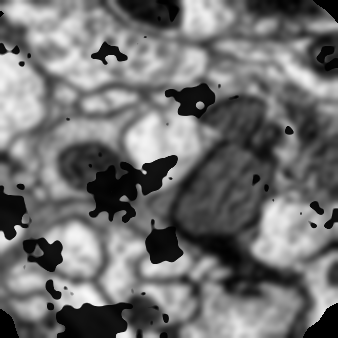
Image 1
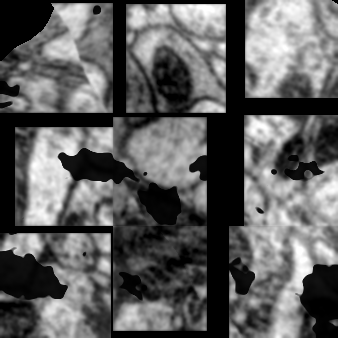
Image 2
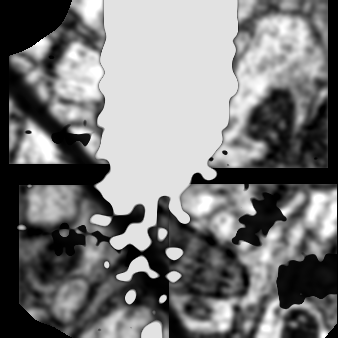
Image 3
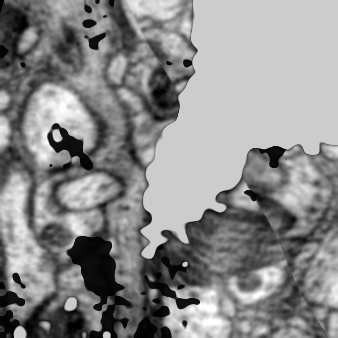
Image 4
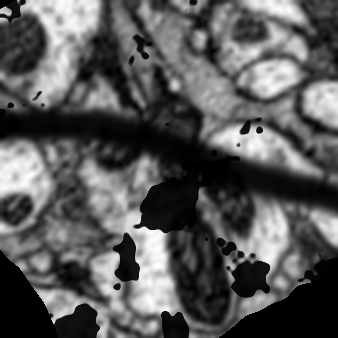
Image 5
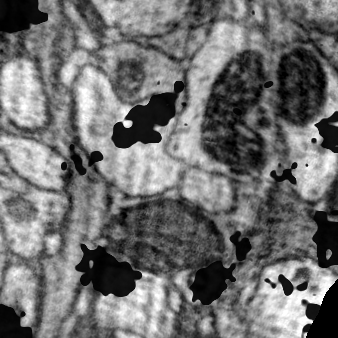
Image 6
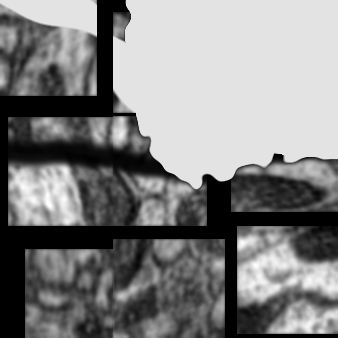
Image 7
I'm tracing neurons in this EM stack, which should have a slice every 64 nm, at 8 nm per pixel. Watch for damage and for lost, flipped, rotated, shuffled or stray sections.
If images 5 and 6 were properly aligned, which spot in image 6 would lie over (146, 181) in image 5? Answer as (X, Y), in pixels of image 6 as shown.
(266, 183)

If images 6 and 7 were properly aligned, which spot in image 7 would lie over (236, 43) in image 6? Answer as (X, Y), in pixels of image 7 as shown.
(326, 178)

